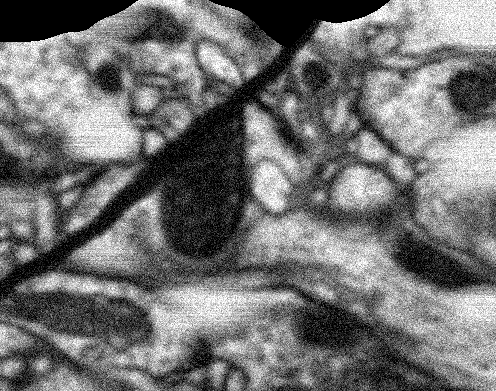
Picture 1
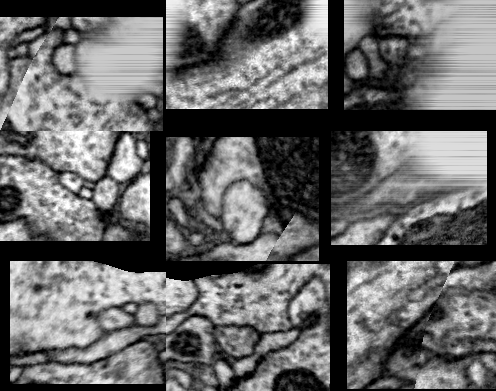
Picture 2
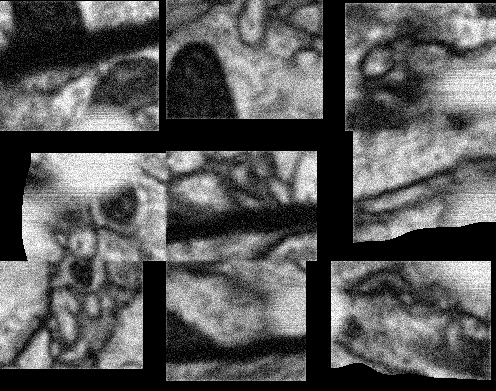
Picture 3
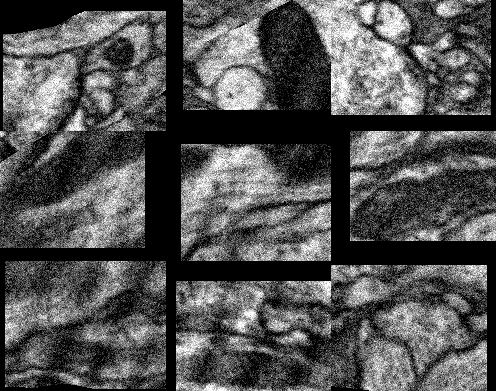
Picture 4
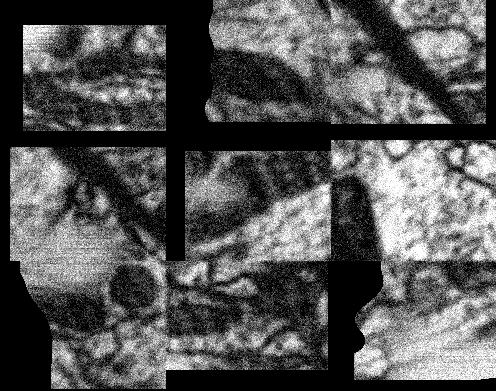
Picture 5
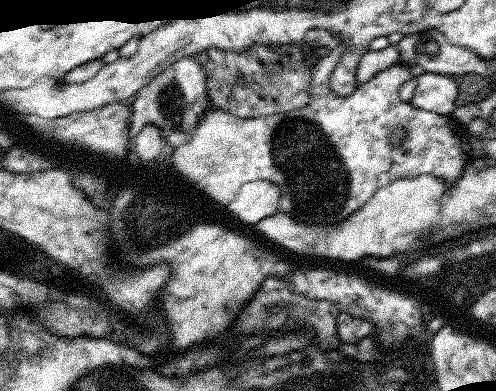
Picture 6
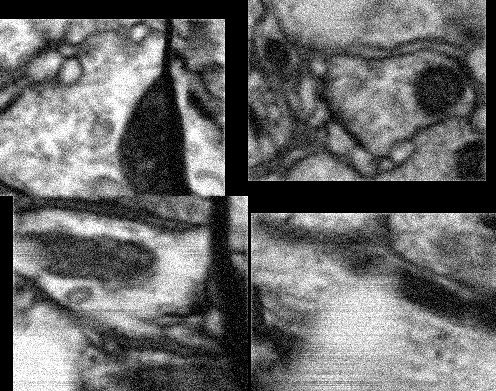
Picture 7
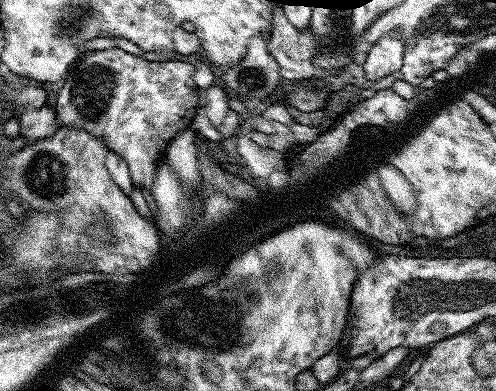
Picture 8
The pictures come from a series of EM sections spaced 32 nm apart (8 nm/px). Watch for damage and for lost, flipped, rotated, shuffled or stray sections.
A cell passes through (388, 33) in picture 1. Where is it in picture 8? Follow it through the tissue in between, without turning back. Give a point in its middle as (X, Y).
(187, 44)

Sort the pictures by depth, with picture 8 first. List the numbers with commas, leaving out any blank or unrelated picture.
8, 7, 1, 2, 3, 4, 5, 6

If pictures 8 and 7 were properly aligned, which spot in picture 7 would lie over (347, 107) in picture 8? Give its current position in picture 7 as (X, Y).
(177, 53)

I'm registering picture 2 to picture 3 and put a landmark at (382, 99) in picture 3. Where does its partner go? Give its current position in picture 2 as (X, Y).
(376, 99)

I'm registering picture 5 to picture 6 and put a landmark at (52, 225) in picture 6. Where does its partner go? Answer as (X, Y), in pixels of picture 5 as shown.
(294, 37)

